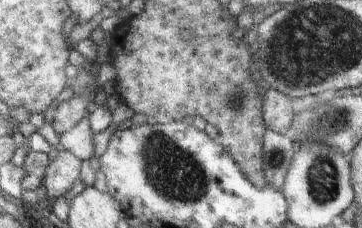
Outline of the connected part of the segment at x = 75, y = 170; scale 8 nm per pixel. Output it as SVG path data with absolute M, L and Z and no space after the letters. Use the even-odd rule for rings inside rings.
M58 149L58 156L50 162L43 177L43 185L50 197L59 198L70 191L79 179L81 161L68 151Z

